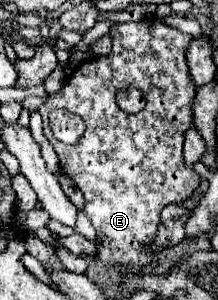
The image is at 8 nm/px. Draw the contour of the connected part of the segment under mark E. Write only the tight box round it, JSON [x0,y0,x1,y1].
[38,17,200,271]

